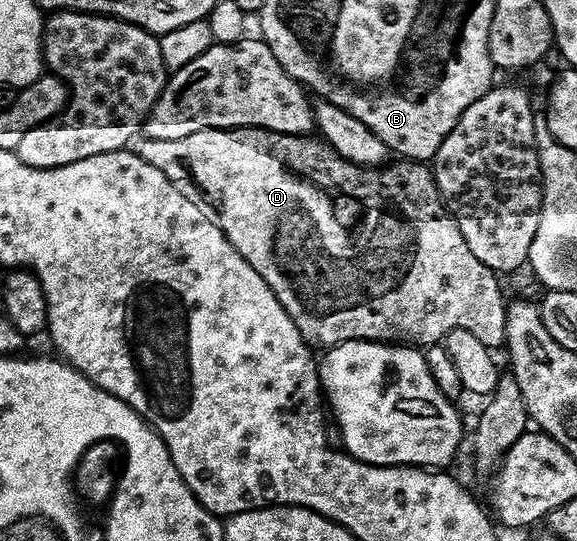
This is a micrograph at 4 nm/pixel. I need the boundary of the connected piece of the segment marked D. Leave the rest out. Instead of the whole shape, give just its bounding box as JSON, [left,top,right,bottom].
[137,128,508,350]

